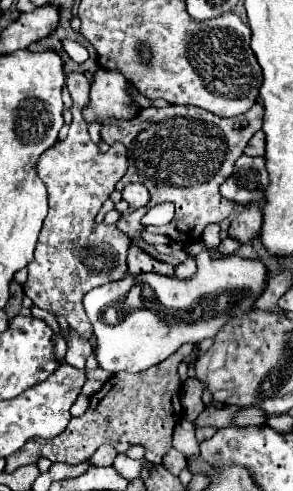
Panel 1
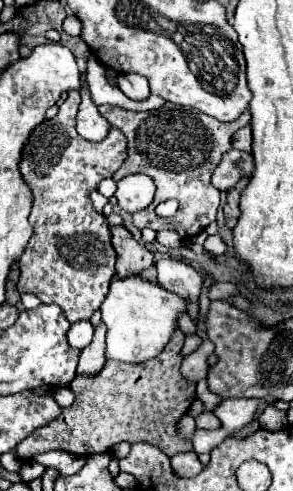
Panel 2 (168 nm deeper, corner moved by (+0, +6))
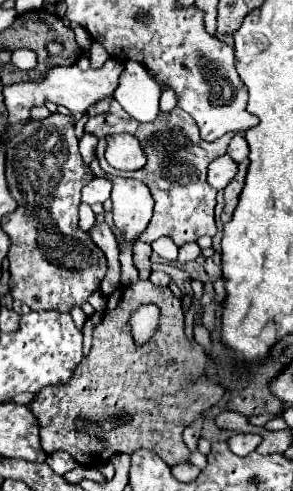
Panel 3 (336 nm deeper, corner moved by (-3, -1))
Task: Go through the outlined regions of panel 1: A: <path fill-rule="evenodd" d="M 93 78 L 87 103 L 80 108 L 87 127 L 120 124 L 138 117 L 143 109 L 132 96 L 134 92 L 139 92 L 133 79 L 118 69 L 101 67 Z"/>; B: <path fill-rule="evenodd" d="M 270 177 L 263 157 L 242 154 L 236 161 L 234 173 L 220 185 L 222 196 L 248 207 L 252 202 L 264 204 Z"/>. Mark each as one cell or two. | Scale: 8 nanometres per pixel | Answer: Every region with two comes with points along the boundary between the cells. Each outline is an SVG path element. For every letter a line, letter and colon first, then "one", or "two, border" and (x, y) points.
A: one
B: one

